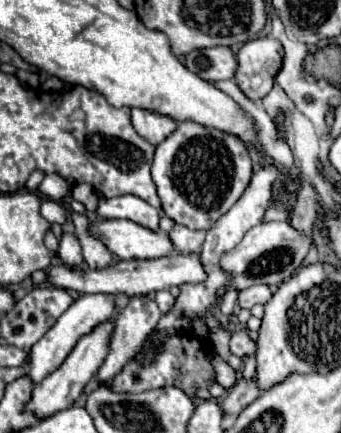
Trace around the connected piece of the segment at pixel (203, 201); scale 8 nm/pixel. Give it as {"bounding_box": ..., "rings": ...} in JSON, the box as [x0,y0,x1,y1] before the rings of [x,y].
{"bounding_box":[151,120,251,230],"rings":[[[185,120],[185,122],[179,122],[177,130],[157,146],[155,160],[151,166],[151,176],[157,184],[163,210],[171,220],[191,230],[207,230],[221,214],[225,214],[239,200],[239,196],[247,188],[251,178],[251,158],[249,158],[245,142],[239,136]]]}

